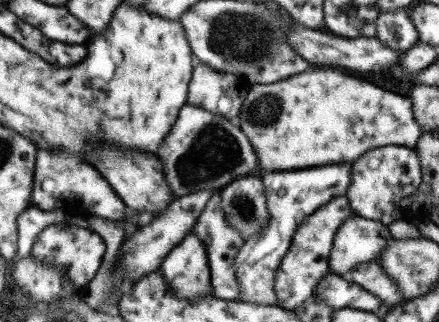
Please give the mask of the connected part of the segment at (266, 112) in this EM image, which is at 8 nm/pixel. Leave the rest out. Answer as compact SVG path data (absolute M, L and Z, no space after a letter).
M315 68L273 84L252 84L236 124L255 147L255 154L259 158L255 173L259 178L263 178L267 172L296 171L311 166L341 164L359 158L371 148L389 144L414 148L423 134L415 120L414 112L411 112L409 98L387 92L371 82L347 76L335 68Z

